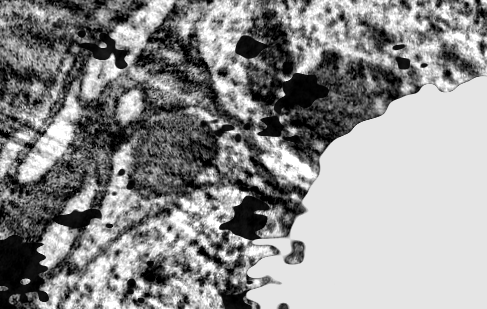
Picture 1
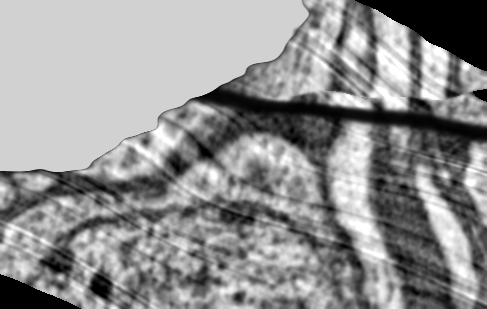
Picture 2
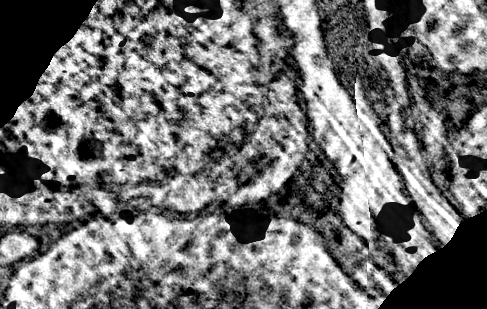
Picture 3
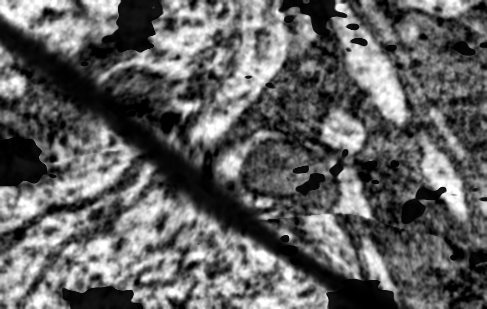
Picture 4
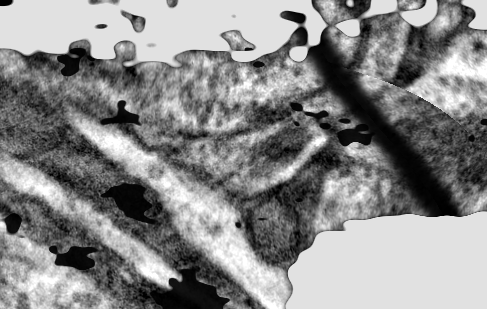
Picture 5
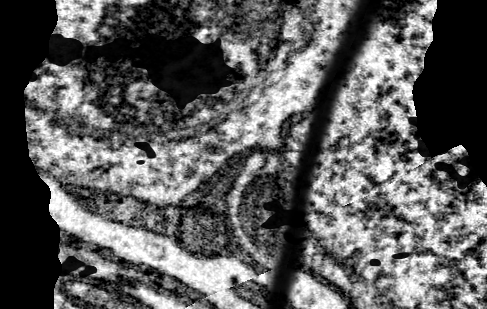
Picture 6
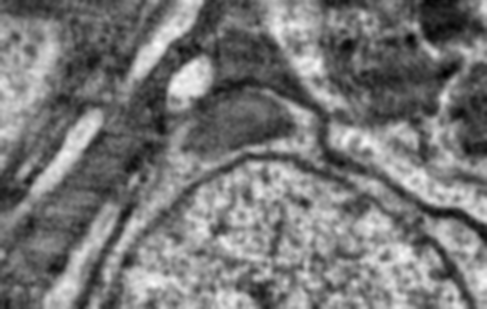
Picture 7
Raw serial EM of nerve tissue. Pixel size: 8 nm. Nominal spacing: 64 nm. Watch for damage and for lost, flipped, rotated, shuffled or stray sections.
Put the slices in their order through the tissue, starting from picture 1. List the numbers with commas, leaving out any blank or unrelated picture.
1, 4, 7, 6, 5, 3, 2

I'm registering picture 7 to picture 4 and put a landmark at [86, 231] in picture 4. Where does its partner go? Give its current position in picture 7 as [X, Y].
[423, 238]

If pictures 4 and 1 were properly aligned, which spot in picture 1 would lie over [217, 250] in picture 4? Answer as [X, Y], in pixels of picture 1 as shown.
[236, 282]

